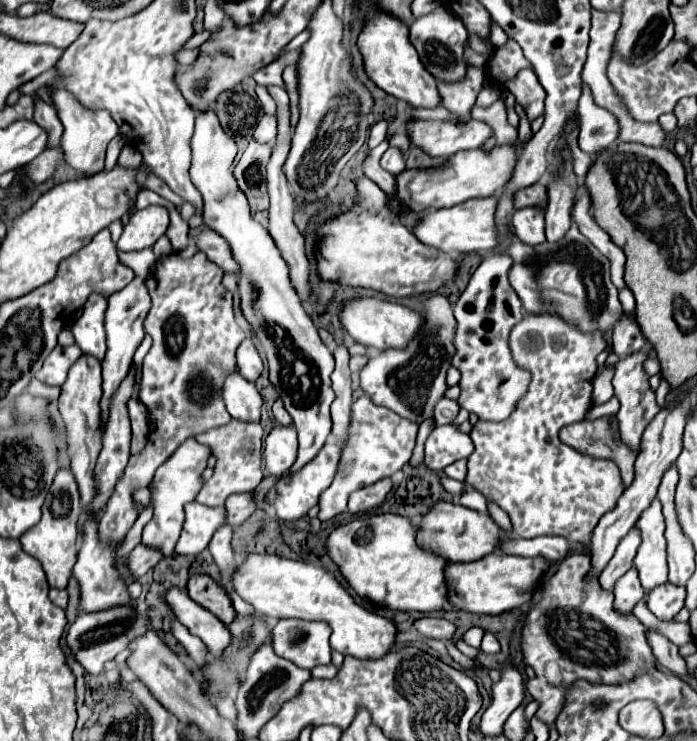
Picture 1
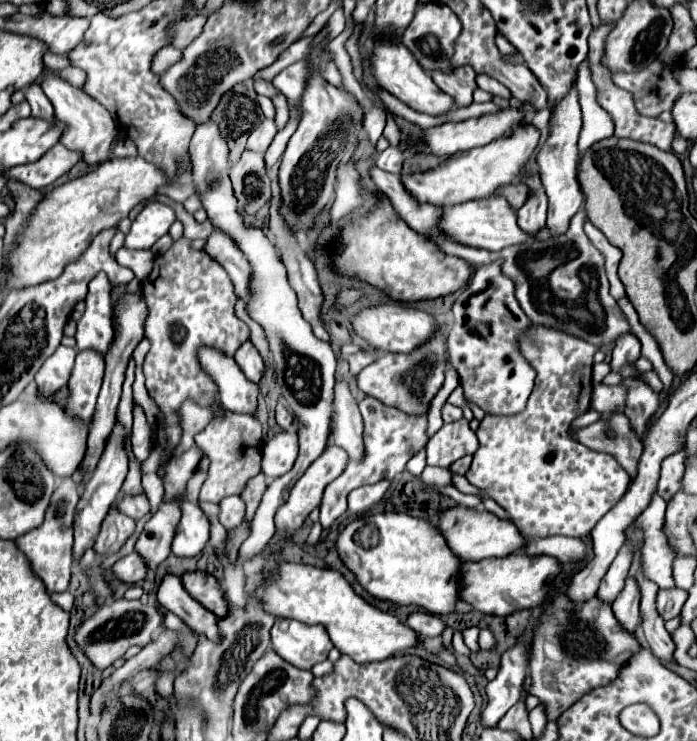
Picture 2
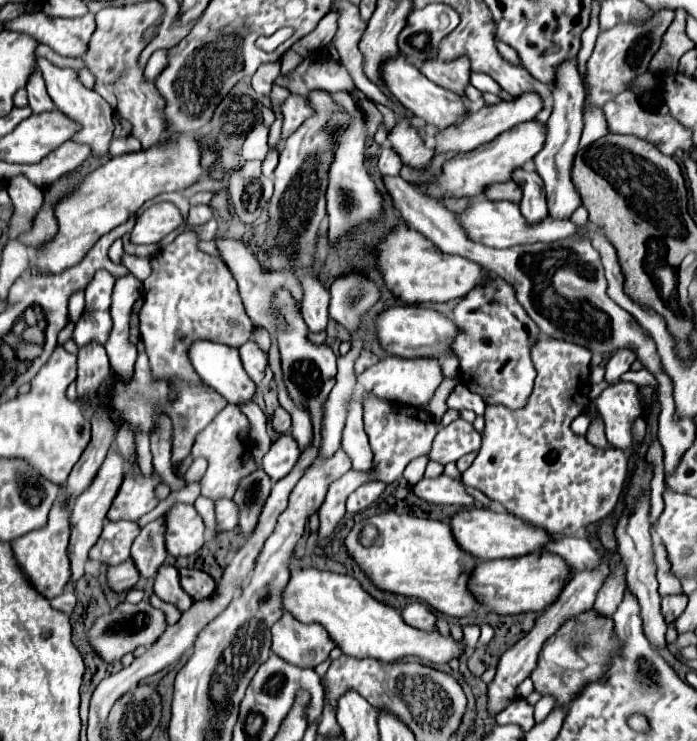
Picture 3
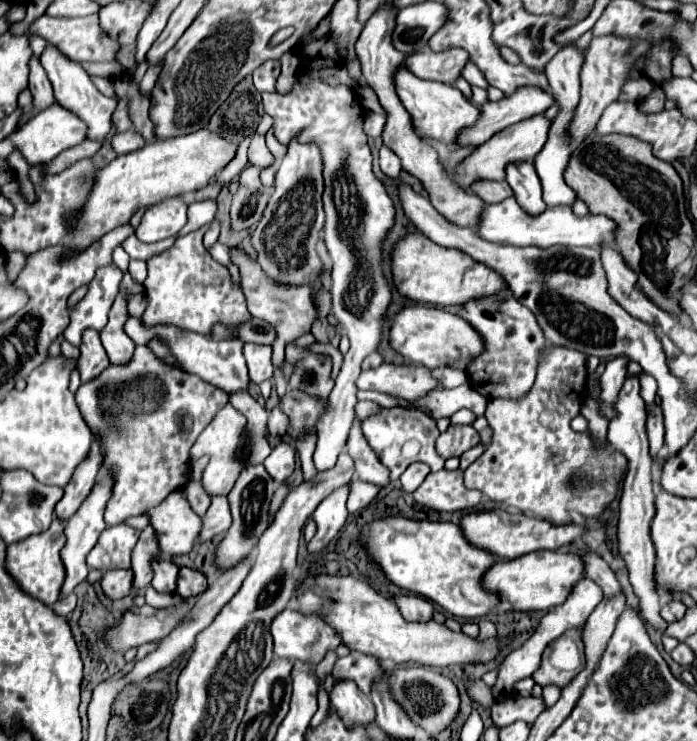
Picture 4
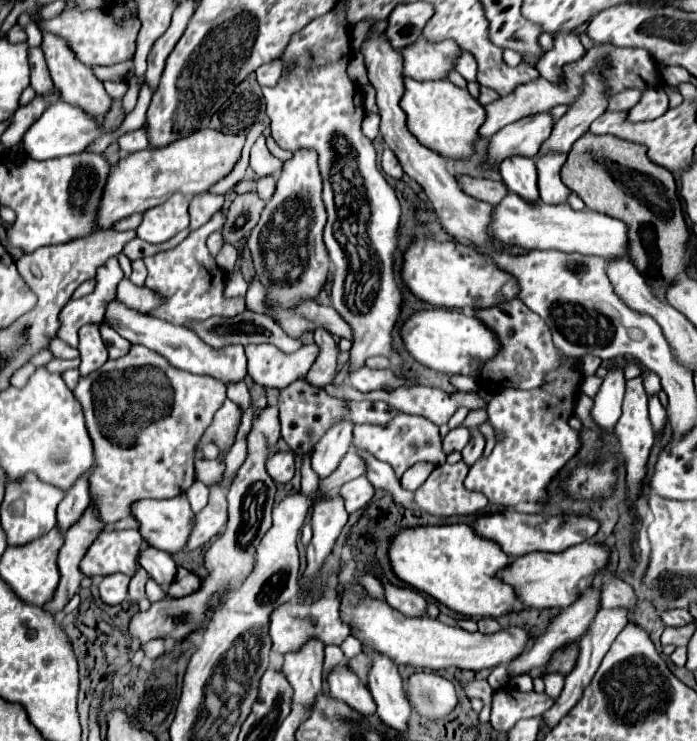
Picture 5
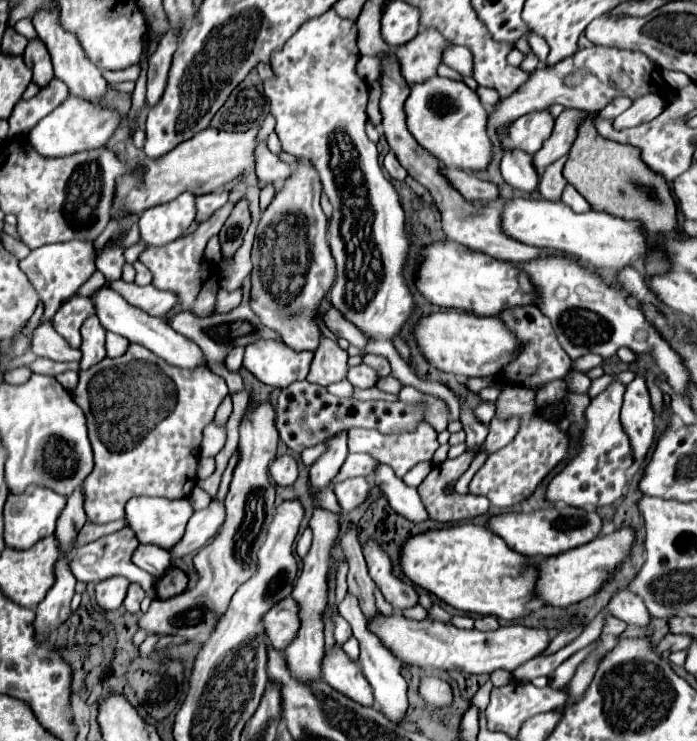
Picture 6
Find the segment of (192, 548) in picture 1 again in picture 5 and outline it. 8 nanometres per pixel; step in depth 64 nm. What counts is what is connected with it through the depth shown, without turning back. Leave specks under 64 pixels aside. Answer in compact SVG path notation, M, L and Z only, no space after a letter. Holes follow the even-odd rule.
M186 494L168 500L140 500L132 514L140 522L140 534L150 546L176 554L186 548L194 524L194 512Z

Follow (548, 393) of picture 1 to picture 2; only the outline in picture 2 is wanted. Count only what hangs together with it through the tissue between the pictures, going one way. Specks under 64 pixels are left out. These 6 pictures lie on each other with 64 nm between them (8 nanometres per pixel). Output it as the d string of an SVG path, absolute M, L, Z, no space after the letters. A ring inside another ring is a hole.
M544 324L526 328L518 338L518 348L526 362L530 362L536 370L534 390L522 412L514 416L484 416L476 430L480 446L474 452L472 466L466 478L472 486L480 488L480 492L496 500L508 512L512 524L516 524L524 538L552 534L586 538L596 522L624 496L630 484L630 478L626 476L626 472L622 472L620 464L612 456L606 456L602 468L578 468L578 454L574 454L574 442L568 436L572 420L588 410L588 402L592 396L592 358L598 348L586 340Z

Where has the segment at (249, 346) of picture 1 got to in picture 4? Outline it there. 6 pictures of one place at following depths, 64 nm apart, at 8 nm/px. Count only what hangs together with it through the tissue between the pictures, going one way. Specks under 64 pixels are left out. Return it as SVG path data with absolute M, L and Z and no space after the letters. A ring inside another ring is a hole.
M244 344L244 358L250 372L250 380L254 384L264 382L266 378L272 378L272 348L264 344Z

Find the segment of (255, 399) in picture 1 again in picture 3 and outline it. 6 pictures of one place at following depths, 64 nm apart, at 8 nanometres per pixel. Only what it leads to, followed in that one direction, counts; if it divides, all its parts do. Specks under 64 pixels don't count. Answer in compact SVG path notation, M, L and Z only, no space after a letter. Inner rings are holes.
M200 340L190 348L190 360L194 364L194 370L200 374L200 378L210 388L214 388L228 404L242 406L242 404L246 404L254 398L256 384L246 376L242 362L238 360L238 350L226 348L222 344L214 344L214 342L208 342L208 340Z

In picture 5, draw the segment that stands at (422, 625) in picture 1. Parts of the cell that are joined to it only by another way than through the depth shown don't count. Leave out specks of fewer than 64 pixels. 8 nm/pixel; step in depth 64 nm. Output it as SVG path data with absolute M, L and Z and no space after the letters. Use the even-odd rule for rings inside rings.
M382 580L382 584L384 584L386 602L392 608L396 608L398 612L402 612L404 616L410 616L410 618L426 614L428 602L426 602L426 598L422 594L418 594L412 588L396 588L396 586L388 584L386 580Z

